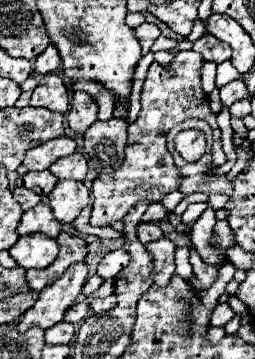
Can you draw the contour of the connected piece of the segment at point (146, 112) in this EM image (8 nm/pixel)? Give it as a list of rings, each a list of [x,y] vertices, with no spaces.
[[[180,51],[172,59],[168,67],[160,63],[152,63],[148,69],[148,77],[142,87],[142,109],[134,123],[128,125],[128,145],[126,145],[126,157],[124,163],[112,171],[112,173],[100,173],[92,183],[92,217],[90,223],[98,227],[110,227],[110,223],[120,221],[126,217],[126,213],[142,199],[148,199],[150,203],[160,201],[166,193],[178,191],[182,183],[182,175],[178,167],[172,161],[170,151],[166,149],[166,135],[168,131],[182,123],[188,117],[200,117],[208,125],[212,125],[214,131],[214,153],[210,167],[220,167],[226,163],[226,155],[222,151],[220,141],[220,129],[216,123],[216,113],[210,109],[208,97],[202,91],[202,79],[200,69],[204,61],[196,51]]]

